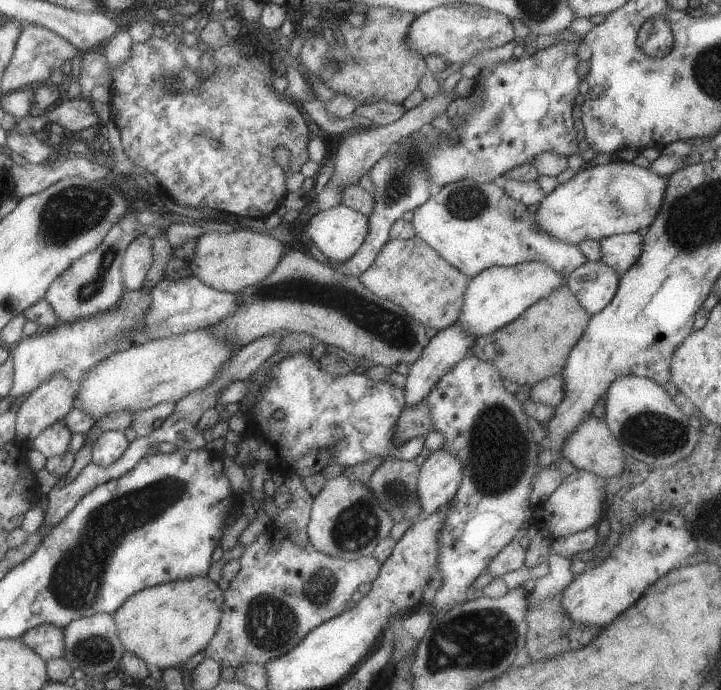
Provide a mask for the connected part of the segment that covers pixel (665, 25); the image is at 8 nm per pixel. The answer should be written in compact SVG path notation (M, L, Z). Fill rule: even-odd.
M656 15L642 23L637 43L648 56L661 59L668 55L675 45L668 19L665 16Z

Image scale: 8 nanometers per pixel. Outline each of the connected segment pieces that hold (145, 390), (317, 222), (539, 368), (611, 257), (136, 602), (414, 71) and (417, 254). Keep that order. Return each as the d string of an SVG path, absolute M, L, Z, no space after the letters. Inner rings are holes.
M209 328L188 331L183 335L165 339L154 339L128 348L124 347L99 360L99 363L85 374L85 378L77 385L74 408L85 411L95 423L111 412L132 411L135 413L160 403L176 402L186 394L204 388L215 377L215 374L218 374L222 364L234 354L236 349L238 348L235 345L217 339Z
M342 203L335 207L319 211L298 229L299 234L306 234L312 242L329 258L330 261L343 263L358 250L369 231L368 217Z
M566 284L545 299L535 302L518 319L497 331L478 337L473 346L474 355L480 360L490 361L498 369L502 379L507 378L520 386L535 385L545 378L561 374L570 351L582 338L590 319L589 312ZM552 316L560 320L560 326L554 328L550 324Z
M620 233L599 240L602 262L613 268L620 276L640 258L644 237L633 233Z
M208 576L175 580L155 587L148 587L129 596L113 617L118 636L125 652L139 656L152 669L164 670L183 666L189 658L206 648L218 628L223 611L223 593L218 584Z
M374 7L366 12L366 17L363 28L348 21L341 23L332 46L322 34L310 38L302 46L297 62L308 68L308 77L322 80L337 94L351 96L360 104L376 101L402 104L418 88L428 70L424 57L407 47L407 34L416 15L390 7Z
M420 237L392 239L382 247L374 264L359 276L360 282L377 297L401 306L413 319L427 329L441 331L456 323L462 314L467 284L473 277L460 272L444 260Z

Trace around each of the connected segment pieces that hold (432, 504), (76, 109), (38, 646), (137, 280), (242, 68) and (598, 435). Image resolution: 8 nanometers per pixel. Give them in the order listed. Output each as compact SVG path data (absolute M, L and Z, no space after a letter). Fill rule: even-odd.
M439 449L426 458L419 470L417 486L423 516L448 506L458 492L463 477L463 464L446 449Z
M84 98L70 99L46 113L49 124L56 122L66 130L80 132L82 129L97 127L101 120L92 109L93 103Z
M50 623L29 628L20 638L46 662L64 656L64 631Z
M138 235L128 245L121 268L125 290L138 291L144 285L146 273L154 258L152 239L148 235Z
M155 36L150 37L146 42L134 43L131 48L130 58L115 68L112 73L110 86L109 105L112 109L112 120L121 134L121 143L123 150L136 164L146 168L150 175L155 178L155 183L163 190L166 196L174 200L180 206L188 206L188 208L197 208L202 211L209 209L226 215L245 216L248 218L260 218L263 221L278 208L278 204L282 202L284 194L286 194L286 177L289 173L300 172L300 169L308 160L310 160L307 144L309 143L308 124L302 118L298 104L290 98L281 101L280 94L274 92L269 85L272 74L270 73L270 64L266 63L260 56L248 59L245 51L245 44L238 45L237 38L231 40L226 46L212 48L208 44L204 44L206 51L200 50L197 45L192 46L186 44L182 40L175 39L168 42L164 38L159 39ZM283 146L292 152L288 166L285 169L276 162L274 151Z
M593 414L581 425L578 425L568 437L568 440L565 440L562 454L578 469L601 477L617 477L625 471L627 454L623 451L608 424L606 424L605 419L599 419Z

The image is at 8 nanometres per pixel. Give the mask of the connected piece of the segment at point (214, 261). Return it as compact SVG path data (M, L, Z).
M238 227L233 233L214 231L201 235L196 240L192 258L185 262L189 265L191 276L200 282L215 288L218 292L236 294L243 288L266 278L266 275L277 267L283 254L284 244L270 236L268 231L259 233Z

